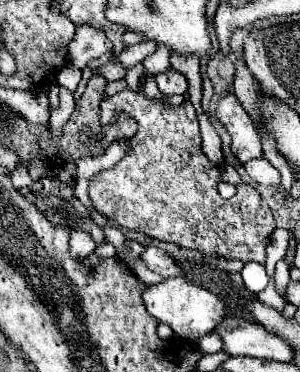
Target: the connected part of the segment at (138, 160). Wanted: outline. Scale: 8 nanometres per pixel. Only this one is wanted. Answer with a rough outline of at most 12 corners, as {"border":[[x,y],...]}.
{"border":[[124,89],[100,125],[138,123],[90,179],[96,211],[158,241],[266,261],[252,185],[218,193],[190,101]]}

